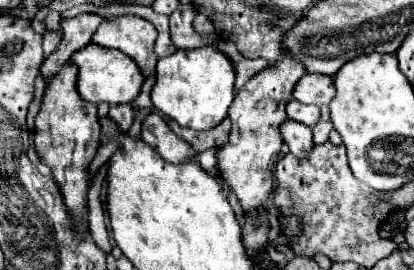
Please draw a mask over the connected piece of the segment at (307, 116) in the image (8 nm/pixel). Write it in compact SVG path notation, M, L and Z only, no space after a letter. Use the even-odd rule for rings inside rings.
M291 100L287 104L287 116L295 122L303 122L307 126L315 126L315 122L319 120L321 112L319 106L309 106L309 104L301 104L297 100Z

